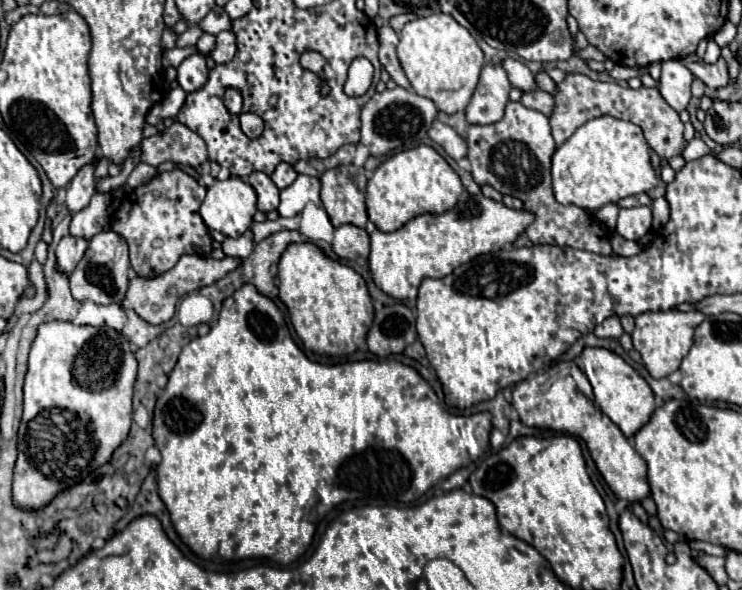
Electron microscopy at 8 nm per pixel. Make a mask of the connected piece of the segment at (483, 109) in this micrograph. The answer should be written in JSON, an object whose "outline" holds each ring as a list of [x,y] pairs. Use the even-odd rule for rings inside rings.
{"outline":[[[485,65],[471,103],[465,109],[469,125],[491,125],[501,121],[505,105],[509,101],[511,83],[501,65]]]}

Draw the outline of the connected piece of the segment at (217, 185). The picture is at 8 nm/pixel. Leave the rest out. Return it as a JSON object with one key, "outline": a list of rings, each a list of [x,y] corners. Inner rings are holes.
{"outline":[[[235,175],[225,179],[225,181],[215,181],[207,189],[207,195],[201,203],[201,217],[203,217],[205,225],[209,229],[221,231],[227,237],[243,235],[249,229],[249,225],[253,223],[255,213],[257,213],[257,193],[255,193],[255,189]]]}

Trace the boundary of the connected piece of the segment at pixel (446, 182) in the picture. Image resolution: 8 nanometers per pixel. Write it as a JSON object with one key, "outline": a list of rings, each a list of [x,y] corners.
{"outline":[[[419,145],[401,151],[381,163],[367,183],[367,213],[369,221],[379,231],[395,231],[421,213],[445,213],[457,205],[463,185],[449,163],[429,145]]]}

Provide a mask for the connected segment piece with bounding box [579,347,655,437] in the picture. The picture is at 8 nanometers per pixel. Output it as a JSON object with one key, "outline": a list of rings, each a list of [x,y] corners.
{"outline":[[[587,347],[583,349],[579,361],[581,361],[581,369],[585,371],[595,391],[595,401],[601,407],[601,411],[621,429],[625,437],[633,437],[651,419],[655,411],[655,395],[649,383],[631,365],[627,365],[619,355],[607,349]]]}

